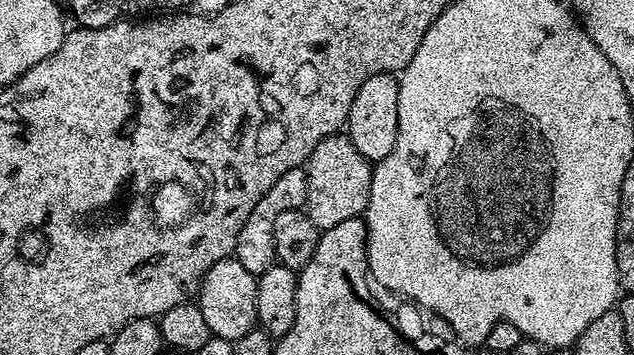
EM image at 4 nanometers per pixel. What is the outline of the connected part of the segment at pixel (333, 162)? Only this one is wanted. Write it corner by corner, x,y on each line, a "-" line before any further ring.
348,135
328,136
308,158
309,202
307,211
311,222
319,229
339,226
347,218
358,218
369,204
374,165
349,141

